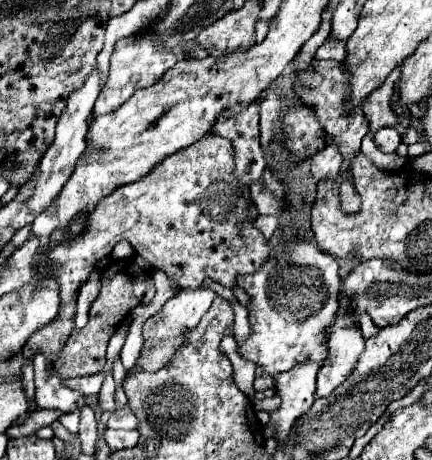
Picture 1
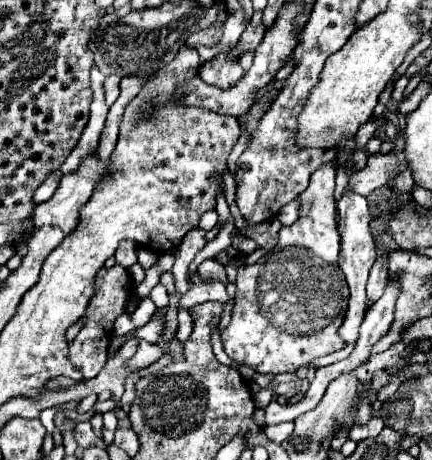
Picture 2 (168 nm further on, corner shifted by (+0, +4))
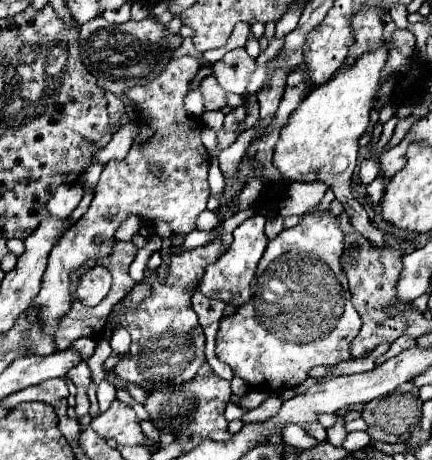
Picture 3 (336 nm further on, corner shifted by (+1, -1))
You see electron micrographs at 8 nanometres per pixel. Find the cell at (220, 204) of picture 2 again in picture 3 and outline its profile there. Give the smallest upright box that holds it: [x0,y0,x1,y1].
[202,126,219,157]

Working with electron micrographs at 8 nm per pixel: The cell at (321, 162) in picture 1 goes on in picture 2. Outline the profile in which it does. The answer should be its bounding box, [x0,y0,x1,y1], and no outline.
[222,165,348,375]

